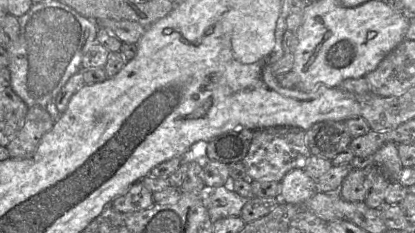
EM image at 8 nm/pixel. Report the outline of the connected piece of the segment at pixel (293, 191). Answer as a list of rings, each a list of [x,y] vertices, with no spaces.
[[[292,169],[281,180],[280,200],[287,204],[301,204],[316,193],[316,180],[304,169]]]

